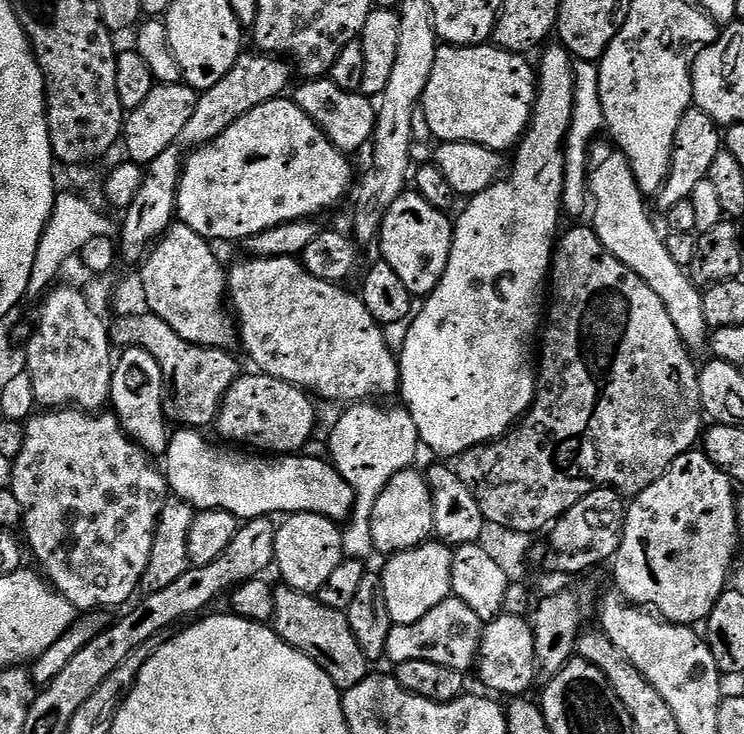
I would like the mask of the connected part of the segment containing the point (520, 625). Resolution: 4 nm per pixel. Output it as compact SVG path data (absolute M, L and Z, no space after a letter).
M501 614L496 619L487 621L480 643L479 672L480 680L489 688L485 688L489 693L508 696L507 698L520 698L531 693L528 691L531 690L532 683L538 680L538 665L532 625L525 617Z

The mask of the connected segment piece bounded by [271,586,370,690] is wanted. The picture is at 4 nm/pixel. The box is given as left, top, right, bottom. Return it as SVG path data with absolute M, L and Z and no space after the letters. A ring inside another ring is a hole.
M287 586L277 587L271 627L291 648L313 660L336 688L353 688L370 675L370 661L362 646L358 646L358 638L354 638L347 615L326 606L315 595Z

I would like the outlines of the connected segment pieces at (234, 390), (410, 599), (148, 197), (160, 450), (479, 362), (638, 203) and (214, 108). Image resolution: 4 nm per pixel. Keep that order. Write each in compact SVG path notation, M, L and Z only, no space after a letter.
M241 374L230 386L214 425L215 431L220 431L219 439L260 454L296 454L307 449L304 447L316 428L313 397L296 384L273 376L255 375Z
M425 542L419 544L416 548L411 548L405 552L397 552L389 555L388 560L384 564L384 588L382 584L382 602L388 610L388 617L392 619L393 625L413 624L422 618L426 618L426 614L430 614L430 610L434 610L434 606L438 606L443 600L452 596L452 554L453 549L443 542Z
M174 146L170 150L166 150L166 154L158 154L158 158L154 158L154 162L150 165L147 165L146 168L146 175L144 181L142 182L142 186L138 190L138 194L134 194L134 202L127 210L123 213L124 216L124 224L122 220L122 227L119 229L118 232L118 248L119 251L122 253L123 259L124 256L128 260L136 260L135 262L143 261L146 253L155 245L156 241L160 239L161 236L164 235L164 232L170 227L174 221L177 219L176 215L176 195L178 194L178 186L180 185L180 173L184 171L184 161L186 159L185 153L179 152L179 147Z
M123 349L115 357L112 369L111 411L120 419L125 432L153 458L163 457L168 451L170 424L164 414L164 379L162 366L150 350Z
M563 46L555 47L545 47L539 53L539 56L541 56L540 64L538 63L536 105L532 111L532 120L528 123L528 129L524 131L524 136L514 149L516 157L512 160L512 173L509 174L508 180L507 176L506 178L501 178L486 190L482 190L478 195L471 197L465 203L468 205L465 206L464 213L460 217L458 215L455 217L450 262L446 266L446 274L442 274L436 289L432 291L431 296L423 301L424 309L421 312L419 309L411 317L410 334L406 334L406 342L398 349L398 359L400 361L399 399L404 399L402 401L403 407L411 412L414 418L414 423L420 435L421 445L425 449L428 447L436 455L436 458L448 458L444 456L459 458L462 453L474 446L489 444L492 440L498 440L500 437L508 435L517 421L532 407L532 401L536 399L538 372L534 367L532 347L535 344L537 347L538 344L538 333L541 331L542 317L546 312L546 289L550 284L552 254L558 239L558 233L561 231L560 216L562 217L562 205L564 202L564 146L568 143L568 131L572 126L576 90L574 57L567 48Z
M612 150L612 153L593 167L590 172L590 196L594 201L591 209L590 226L595 230L596 237L634 274L638 274L662 298L662 306L666 306L666 314L670 314L670 322L678 329L678 334L689 346L705 343L710 329L703 310L704 297L701 289L692 281L691 275L670 258L665 237L660 236L658 229L652 225L648 217L646 198L640 193L638 182L632 173L630 162L624 153Z
M259 50L245 51L230 66L230 74L222 82L214 82L204 92L199 93L194 106L194 114L180 135L179 143L191 146L207 146L211 140L218 138L227 128L234 126L242 114L250 114L254 106L262 106L271 100L279 100L285 95L288 83L294 77L293 69L287 59L270 56Z

